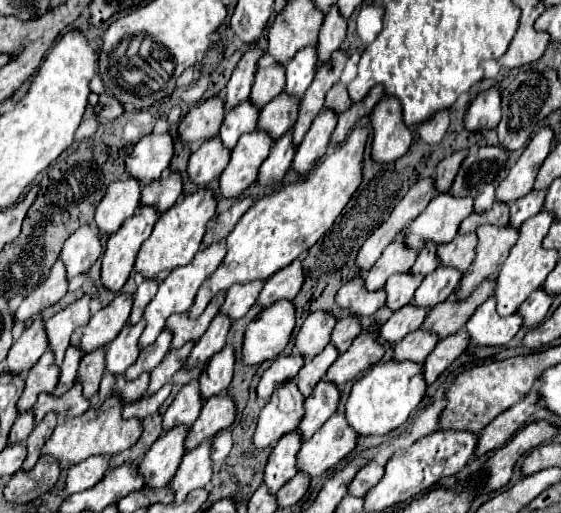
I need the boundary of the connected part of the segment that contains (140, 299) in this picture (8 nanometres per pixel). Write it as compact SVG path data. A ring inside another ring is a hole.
M144 280L136 294L134 294L134 306L132 306L132 312L130 312L130 318L128 318L128 324L138 324L142 320L142 312L144 312L144 306L152 300L154 292L158 290L158 280Z

